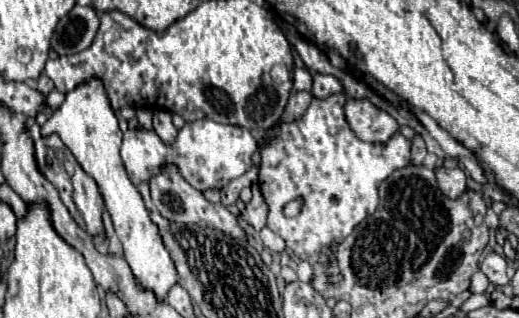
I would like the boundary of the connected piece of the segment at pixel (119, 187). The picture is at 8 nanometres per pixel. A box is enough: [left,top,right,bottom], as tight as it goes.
[41,80,179,300]

